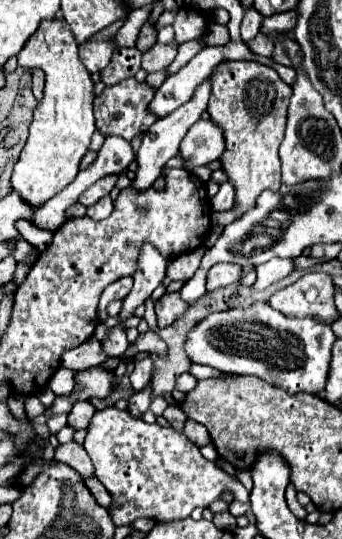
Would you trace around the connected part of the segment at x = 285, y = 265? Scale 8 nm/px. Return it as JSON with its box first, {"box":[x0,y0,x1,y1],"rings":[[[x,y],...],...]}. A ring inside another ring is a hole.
{"box":[252,259,292,289],"rings":[[[270,259],[262,265],[256,267],[256,273],[258,273],[258,279],[256,283],[252,285],[254,289],[266,289],[268,285],[288,277],[292,273],[292,261],[288,259]]]}

